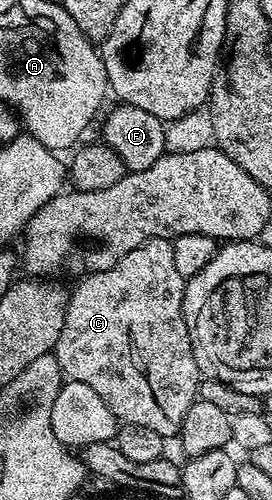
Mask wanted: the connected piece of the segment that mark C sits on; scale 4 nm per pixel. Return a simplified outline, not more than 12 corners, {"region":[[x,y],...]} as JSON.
{"region":[[171,241],[71,287],[54,351],[175,439],[202,375]]}

